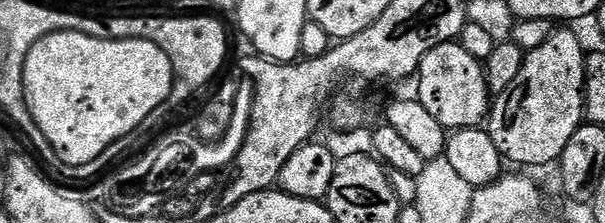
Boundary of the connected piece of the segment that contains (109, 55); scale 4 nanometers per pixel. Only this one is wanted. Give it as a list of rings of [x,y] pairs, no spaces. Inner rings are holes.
[[[59,30],[56,34],[45,36],[41,40],[37,40],[37,44],[33,44],[33,48],[29,52],[29,56],[25,60],[25,72],[23,73],[23,101],[30,112],[32,120],[37,124],[39,131],[43,133],[43,141],[49,147],[55,149],[55,154],[64,162],[68,168],[77,166],[90,166],[93,160],[97,160],[103,156],[105,148],[112,146],[117,140],[121,140],[129,132],[133,132],[142,122],[147,121],[149,112],[153,112],[153,108],[157,108],[169,96],[169,92],[175,83],[175,73],[171,67],[169,56],[165,56],[165,52],[161,52],[161,48],[157,48],[157,44],[153,44],[149,40],[141,40],[140,38],[121,38],[118,36],[104,36],[102,38],[94,38],[88,34],[81,32],[73,32],[72,30]]]

